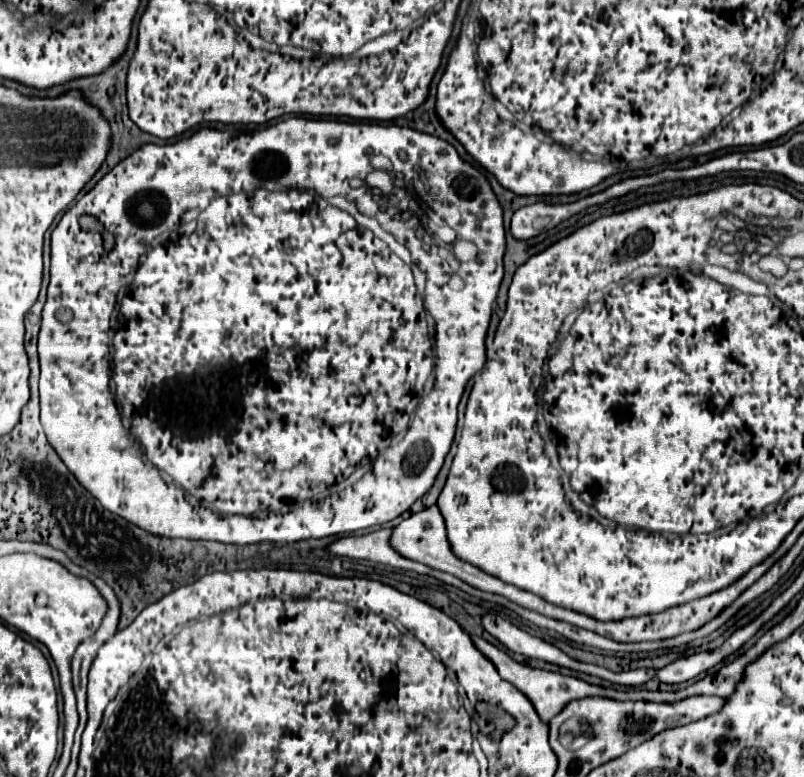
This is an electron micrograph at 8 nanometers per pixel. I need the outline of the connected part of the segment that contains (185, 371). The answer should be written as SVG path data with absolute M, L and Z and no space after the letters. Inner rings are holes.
M288 117L288 119L282 119L282 121L278 121L278 123L274 123L274 125L268 125L268 127L262 127L262 129L256 129L256 131L250 131L250 133L238 133L238 135L232 135L232 133L230 133L230 131L228 131L228 129L214 129L214 127L202 127L202 129L198 129L198 131L196 131L196 133L194 133L194 135L190 135L190 137L184 137L184 139L182 139L182 141L176 141L176 143L168 143L168 145L154 145L154 143L148 143L148 145L142 145L142 147L140 147L140 149L136 149L136 151L134 151L134 153L132 153L132 155L128 155L128 157L126 157L126 159L124 159L124 161L120 161L120 163L118 163L118 165L116 165L116 167L114 167L114 169L112 169L112 171L110 171L110 173L108 173L108 175L104 175L104 179L100 179L100 181L98 181L98 185L96 185L96 187L94 187L94 189L90 189L90 191L88 191L88 193L86 193L86 195L84 195L84 197L82 197L82 199L80 199L80 201L76 201L76 203L74 203L74 205L72 205L72 207L70 207L70 209L68 209L68 211L66 211L66 215L64 215L64 217L62 217L62 219L60 219L60 223L58 223L58 225L56 225L56 229L54 229L54 231L52 231L52 269L50 269L50 289L48 289L48 299L46 299L46 305L44 305L44 307L43 307L43 310L42 310L42 327L40 327L40 333L38 333L38 355L40 355L40 421L42 421L42 427L44 427L44 433L46 433L46 437L48 437L48 443L50 443L50 445L52 445L52 447L54 447L54 451L56 451L56 453L58 453L58 455L60 455L60 459L62 459L62 461L64 461L64 465L66 465L66 467L68 467L68 469L70 469L70 471L72 471L72 475L74 475L74 477L76 477L76 479L78 479L78 481L80 481L80 485L84 485L84 489L88 489L88 493L92 493L92 495L94 495L94 497L96 497L96 499L98 499L98 501L100 501L100 505L104 505L104 509L108 509L108 511L112 511L112 513L116 513L116 515L120 515L120 517L124 517L124 519L126 519L126 521L132 521L132 523L134 523L134 525L140 525L140 529L144 529L144 531L148 531L148 533L156 533L156 535L160 535L160 537L184 537L184 539L208 539L208 541L220 541L220 543L236 543L236 545L248 545L248 543L262 543L262 541L270 541L270 543L294 543L294 542L297 542L297 541L302 541L302 539L320 539L320 537L330 537L330 535L340 535L340 533L354 533L354 531L360 531L360 529L368 529L368 527L374 527L374 525L382 525L382 523L388 523L388 521L392 521L392 519L396 519L396 517L398 517L398 515L402 515L402 513L404 513L404 511L408 511L408 509L410 509L410 505L412 505L412 503L414 503L414 501L416 501L416 499L418 499L418 497L422 497L422 495L424 495L424 493L426 493L426 491L428 491L428 489L430 489L430 487L432 487L432 481L434 481L434 479L436 479L436 473L438 473L438 471L440 471L440 467L442 467L442 463L444 463L444 457L446 457L446 453L448 453L448 449L450 449L450 445L452 445L452 439L454 439L454 436L455 436L455 431L456 431L456 424L457 424L457 414L458 414L458 410L457 410L457 407L458 407L458 404L459 404L459 402L460 402L460 397L462 397L462 393L464 393L464 387L466 387L466 383L468 383L468 379L470 379L470 377L472 377L472 375L474 375L474 373L478 373L478 371L480 371L480 369L482 369L482 365L484 365L484 361L486 361L486 345L484 345L484 339L486 339L486 333L488 333L488 327L490 327L490 319L492 319L492 307L494 307L494 301L496 301L496 295L498 295L498 289L500 289L500 283L502 283L502 277L504 277L504 265L502 265L502 259L504 259L504 253L506 253L506 233L504 233L504 219L502 219L502 207L500 207L500 201L498 201L498 197L496 197L496 193L494 193L494 191L492 191L492 187L490 187L490 181L488 181L488 177L486 177L486 175L484 175L484 173L482 173L482 171L478 171L478 169L476 169L476 167L472 167L472 165L470 165L470 163L468 163L468 161L464 161L464 159L462 159L462 157L460 157L460 155L458 155L458 151L456 151L456 149L454 149L454 145L450 145L450 143L448 143L448 141L444 141L444 139L440 139L440 137L436 137L436 135L428 135L428 133L420 133L420 131L416 131L416 129L410 129L410 127L398 127L398 125L380 125L380 123L348 123L348 121L338 121L338 119L316 119L316 117ZM374 155L386 155L386 157L390 157L390 161L392 161L392 163L394 163L394 169L398 169L398 171L400 171L400 167L398 167L398 165L400 165L400 161L402 161L402 157L404 157L404 159L410 159L410 163L412 163L412 165L414 165L414 169L416 169L416 171L418 171L418 173L420 173L420 177L422 177L422 181L420 181L420 183L418 183L418 185L416 185L416 187L414 187L414 189L416 189L416 193L418 193L418 195L420 195L420 197L424 197L424 199L428 199L428 201L430 201L430 203L434 203L434 205L440 205L440 213L450 213L450 227L452 227L452 229L454 229L454 231L456 231L456 233L458 233L458 237L460 237L460 239L468 239L468 241L474 241L474 243L476 243L476 245L478 245L478 259L474 259L474 260L470 260L470 261L466 261L466 263L462 263L462 267L460 267L460 269L458 269L458 273L456 273L456 275L458 275L458 277L460 277L460 279L462 279L462 283L464 283L464 287L462 287L462 289L460 289L460 291L454 291L454 289L452 289L452 287L450 287L450 285L448 285L448 281L450 281L450 279L448 279L448 275L446 275L446 273L444 273L444 269L442 269L442 259L440 259L440 257L434 257L434 255L428 255L428 259L432 259L432 261L434 261L434 265L432 265L432 263L428 263L428 265L426 265L426 263L420 263L420 269L422 269L422 271L426 271L426 275L428 275L428 283L426 283L426 275L425 275L425 273L424 273L424 272L422 272L422 271L421 271L421 270L420 270L420 269L419 269L419 268L418 268L418 267L417 267L417 266L416 266L416 265L415 265L415 264L413 264L413 263L412 263L412 262L411 262L411 254L410 254L410 252L409 252L409 250L408 250L408 249L410 249L410 251L418 251L418 249L426 249L426 245L424 245L424 239L422 239L422 237L420 237L420 233L418 233L418 231L416 231L416 229L414 229L414 227L412 227L412 223L410 223L410 215L408 215L408 213L404 213L404 211L400 211L400 209L396 209L396 207L390 207L390 205L388 205L388 201L386 201L386 199L384 199L384 201L382 201L382 199L376 199L376 197L374 197L374 195L372 195L372 203L368 203L368 201L366 201L366 189L364 189L364 193L360 193L360 187L352 187L352 179L362 179L362 181L364 181L364 179L366 179L366 175L368 175L368 171L372 171L372 167L370 167L370 159L372 159L372 157L374 157ZM262 187L290 187L290 189L280 189L280 191L270 191L270 189L262 189ZM332 195L346 195L346 197L352 197L352 201L356 201L356 203L358 203L358 205L362 205L362 203L364 203L364 211L368 211L368 213L370 213L370 215L372 215L372 217L376 217L376 215L378 215L378 221L380 221L380 223L382 223L382 227L384 227L384 229L386 229L386 231L390 231L390 233L392 233L392 235L394 235L394 237L396 237L396 239L398 239L398 241L400 241L400 243L404 243L404 245L406 245L406 247L408 247L408 249L407 249L407 248L406 248L406 247L405 247L405 246L403 246L403 245L401 245L401 244L399 244L399 243L398 243L398 242L397 242L397 241L396 241L396 239L395 239L395 238L394 238L394 237L393 237L393 236L392 236L392 235L391 235L391 234L389 234L389 233L387 233L387 232L386 232L386 231L385 231L385 230L383 230L383 228L382 228L382 227L381 227L381 226L380 226L380 225L379 225L379 224L378 224L378 223L377 223L377 222L376 222L376 219L375 219L375 218L372 218L372 217L368 217L368 216L366 216L366 215L363 215L363 214L361 214L361 213L360 213L360 212L359 212L359 211L358 211L358 209L357 209L357 207L356 207L356 204L355 204L355 203L354 203L354 202L350 202L350 201L348 201L348 200L347 200L347 199L346 199L346 198L345 198L345 197L342 197L342 196L335 196L335 197L332 197ZM326 197L332 197L332 198L330 198L330 199L329 199L329 202L330 202L330 204L331 204L331 205L324 205L324 199L326 199ZM118 291L120 291L120 295L122 295L122 299L120 299L120 307L118 307L118 315L116 315L116 317L118 317L118 321L120 321L120 327L118 327L118 329L114 329L114 333L112 333L112 335L114 335L114 337L112 337L112 335L110 335L110 317L112 317L112 313L114 313L114 309L116 309L116 303L118 303ZM424 303L426 303L426 311L428 311L428 313L430 313L430 315L432 315L432 317L434 317L434 321L436 321L436 335L434 335L434 339L436 339L436 355L438 355L438 359L436 359L436 383L434 383L434 389L432 389L432 391L430 391L430 393L428 393L428 395L424 395L424 385L426 385L426 381L428 381L428 377L430 377L430 375L432 375L432 371L434 371L434 365L432 365L432 339L428 339L428 321L424 321ZM62 307L66 307L66 309L70 309L70 311L72 311L72 321L68 321L68 323L60 323L60 321L58 321L58 317L56 317L56 313L58 313L58 309L62 309ZM364 465L366 465L366 473L364 473L364 475L362 475L362 477L358 477L358 479L356 479L356 473L358 473L358 471L360 471L360 469L362 469L362 467L364 467Z

